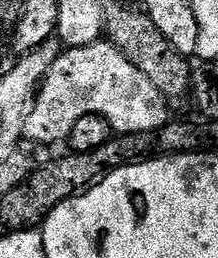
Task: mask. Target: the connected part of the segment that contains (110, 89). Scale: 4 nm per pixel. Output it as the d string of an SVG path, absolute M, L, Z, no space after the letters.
M97 42L79 48L66 48L63 56L54 56L49 70L42 78L42 83L26 113L26 121L22 127L22 135L34 144L58 144L67 139L70 131L80 118L86 115L101 116L115 133L123 136L138 136L141 132L155 132L162 127L163 105L154 87L124 58L113 44Z

